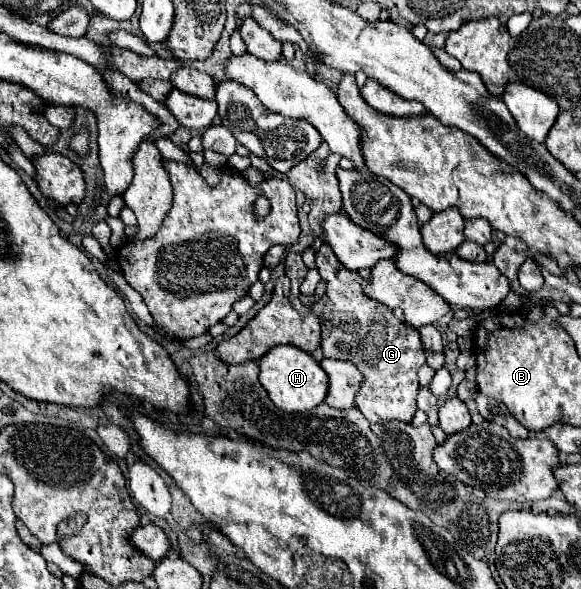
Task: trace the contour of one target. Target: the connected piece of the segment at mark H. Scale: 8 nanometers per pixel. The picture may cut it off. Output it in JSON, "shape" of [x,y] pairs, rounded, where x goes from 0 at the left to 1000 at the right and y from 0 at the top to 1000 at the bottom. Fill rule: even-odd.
{"shape":[[[478,586],[458,599],[448,613],[448,650],[461,664],[465,677],[492,701],[503,698],[537,698],[547,691],[565,671],[565,637],[551,626],[551,620],[537,610],[537,603],[509,593],[506,586]]]}

